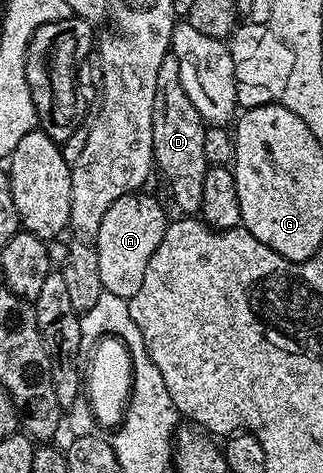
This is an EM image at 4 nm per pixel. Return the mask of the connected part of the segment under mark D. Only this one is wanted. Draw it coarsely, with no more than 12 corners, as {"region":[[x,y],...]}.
{"region":[[173,54],[160,62],[152,146],[182,214],[202,211],[208,167]]}

